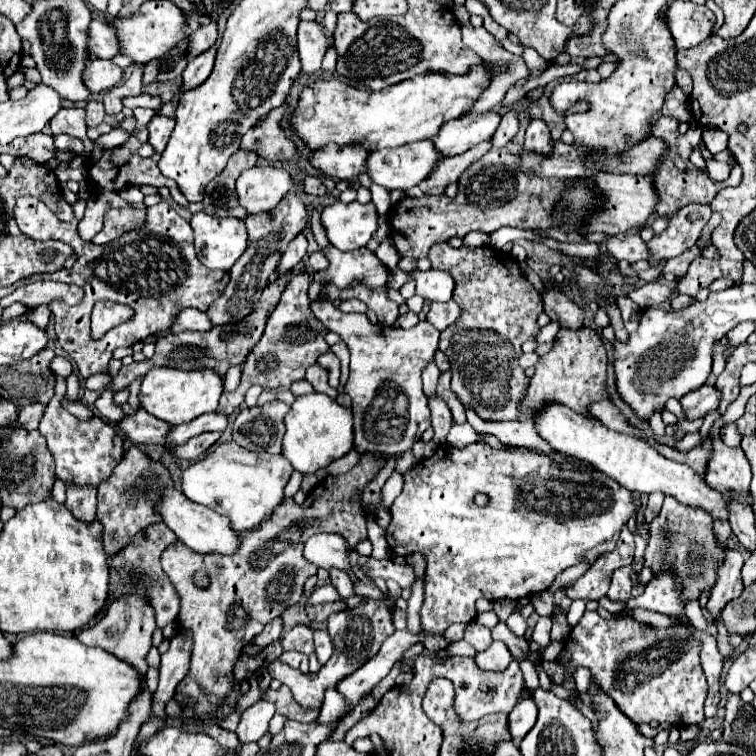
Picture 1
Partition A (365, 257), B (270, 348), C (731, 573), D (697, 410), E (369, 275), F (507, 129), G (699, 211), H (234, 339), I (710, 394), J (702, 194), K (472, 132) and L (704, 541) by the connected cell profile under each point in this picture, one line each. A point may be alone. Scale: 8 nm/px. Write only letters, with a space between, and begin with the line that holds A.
A E
B
C
D I
F
G
H
J
K
L

